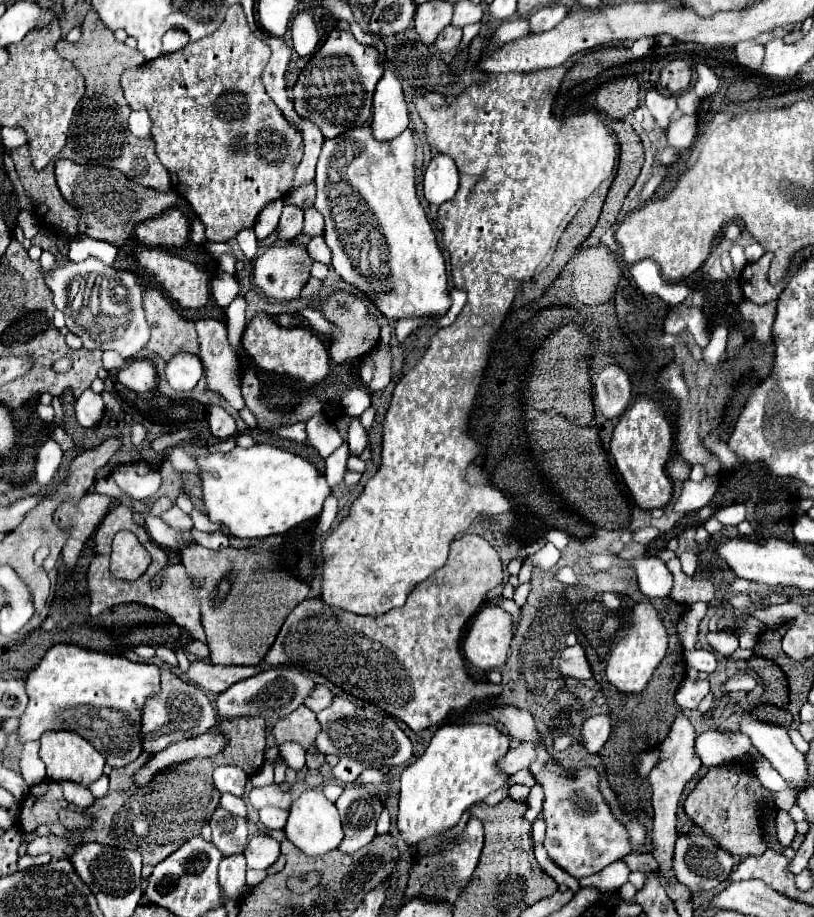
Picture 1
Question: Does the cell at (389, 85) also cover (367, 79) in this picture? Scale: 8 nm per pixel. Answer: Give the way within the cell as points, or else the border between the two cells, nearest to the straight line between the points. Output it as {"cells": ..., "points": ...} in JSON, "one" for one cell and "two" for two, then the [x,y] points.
{"cells":"two","points":[[370,123],[372,121],[373,96],[377,84],[379,83],[379,80],[381,80],[384,74]]}

